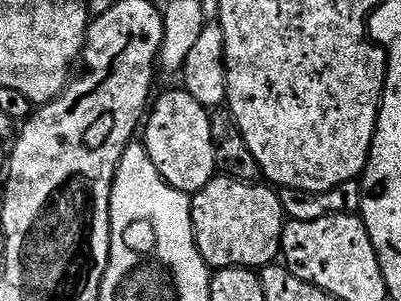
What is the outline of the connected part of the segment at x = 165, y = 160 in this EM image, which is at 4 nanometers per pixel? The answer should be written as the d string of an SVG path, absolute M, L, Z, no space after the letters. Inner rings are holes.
M166 104L162 116L158 116L158 124L144 128L144 143L152 166L156 166L164 182L176 190L187 194L199 192L216 175L210 112L205 108L190 108L190 104L178 108L178 104ZM166 112L170 112L170 120L174 120L170 128L166 128ZM154 140L158 140L158 144L154 144Z

